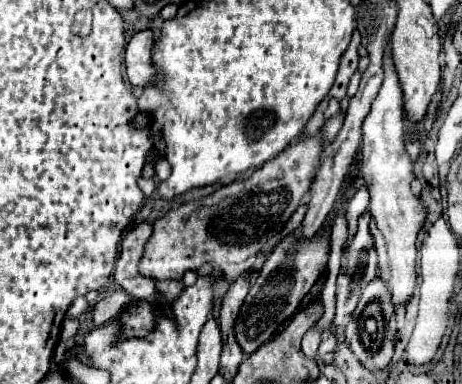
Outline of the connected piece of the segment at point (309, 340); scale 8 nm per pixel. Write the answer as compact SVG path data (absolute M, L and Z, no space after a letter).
M311 327L305 335L303 335L303 353L307 357L317 357L317 347L319 347L319 341L321 341L321 335L323 335L323 329L317 329L317 327Z

